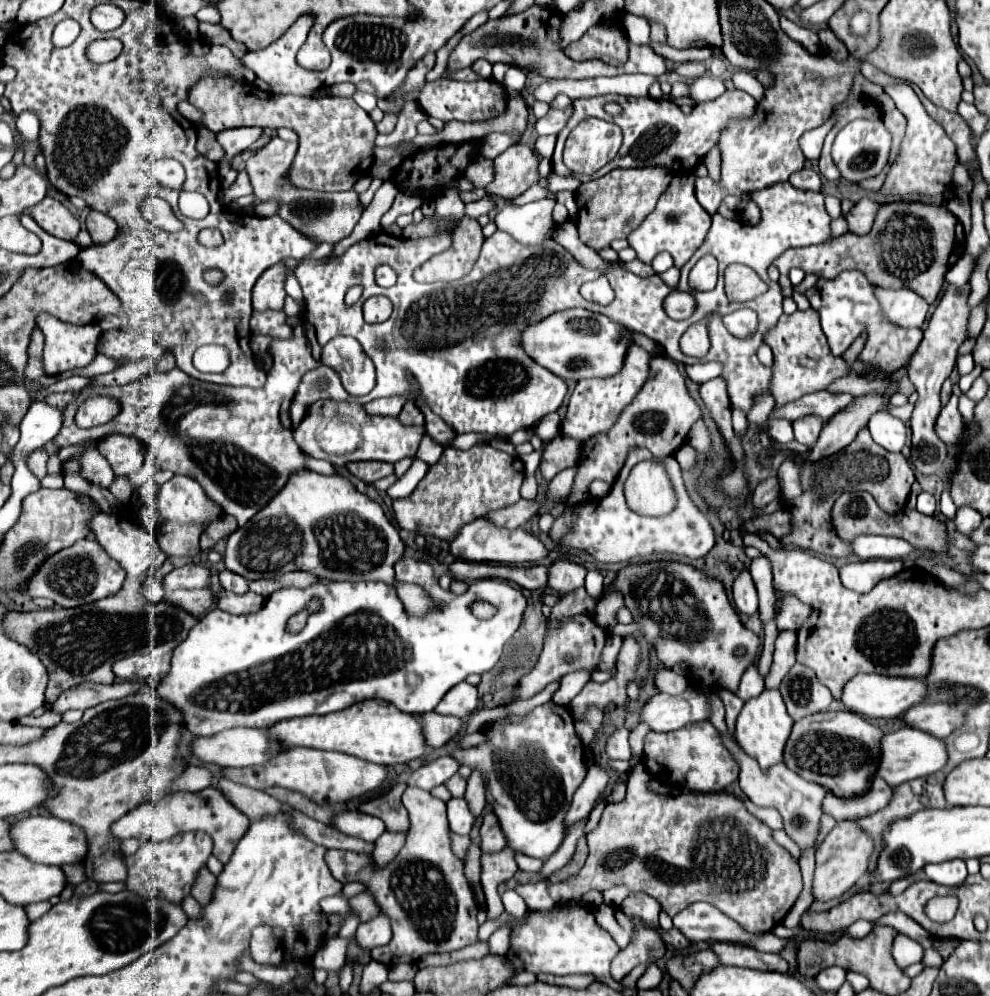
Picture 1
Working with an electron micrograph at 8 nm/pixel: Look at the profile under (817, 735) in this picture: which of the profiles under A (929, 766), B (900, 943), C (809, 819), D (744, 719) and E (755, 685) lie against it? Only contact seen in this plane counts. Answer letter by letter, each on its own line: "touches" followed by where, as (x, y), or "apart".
A: touches (881, 754)
B: apart
C: touches (805, 778)
D: touches (786, 741)
E: apart

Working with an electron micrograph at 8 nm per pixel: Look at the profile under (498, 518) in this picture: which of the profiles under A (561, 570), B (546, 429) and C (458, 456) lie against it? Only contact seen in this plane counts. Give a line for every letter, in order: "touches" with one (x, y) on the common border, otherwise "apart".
A: apart
B: apart
C: touches (502, 508)

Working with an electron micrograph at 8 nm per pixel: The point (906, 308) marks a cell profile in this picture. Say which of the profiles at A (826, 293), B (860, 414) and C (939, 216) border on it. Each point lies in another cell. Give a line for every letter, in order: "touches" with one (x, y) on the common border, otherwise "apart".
A: touches (885, 314)
B: apart
C: touches (908, 288)

